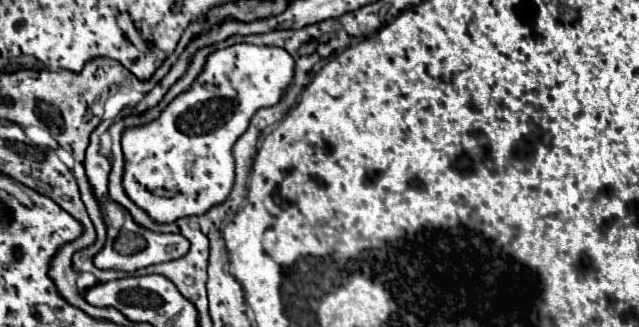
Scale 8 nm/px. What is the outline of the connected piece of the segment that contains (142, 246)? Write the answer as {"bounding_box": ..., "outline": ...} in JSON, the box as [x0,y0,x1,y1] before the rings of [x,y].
{"bounding_box":[94,214,190,272],"outline":[[[128,214],[124,216],[124,224],[120,230],[114,226],[108,226],[108,240],[104,248],[94,256],[94,266],[102,270],[122,270],[122,272],[134,272],[138,268],[146,268],[150,264],[170,262],[174,258],[182,258],[186,250],[190,248],[190,242],[182,238],[180,234],[154,234],[150,230],[142,230]]]}

